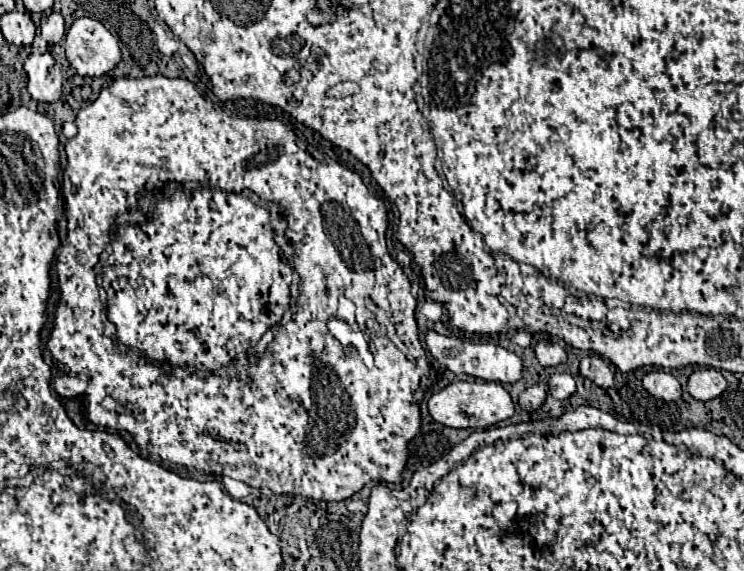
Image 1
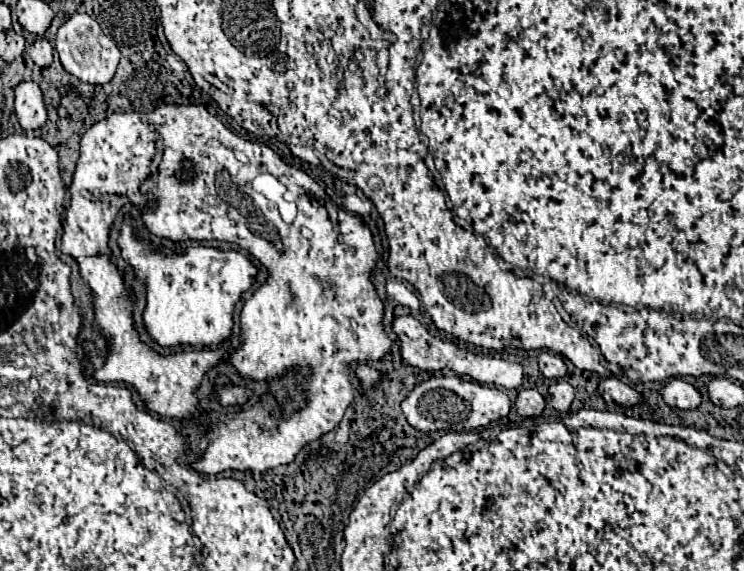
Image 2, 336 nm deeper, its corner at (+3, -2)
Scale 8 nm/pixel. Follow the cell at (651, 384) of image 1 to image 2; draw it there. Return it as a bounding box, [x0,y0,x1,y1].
[663,379,701,409]

